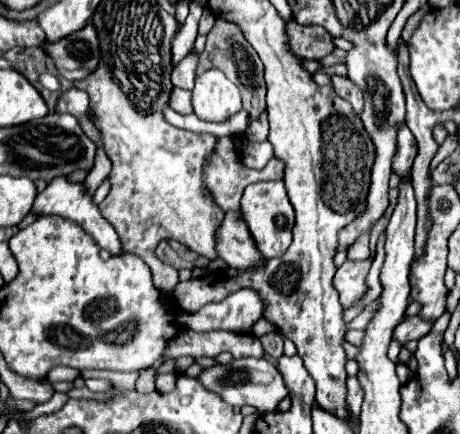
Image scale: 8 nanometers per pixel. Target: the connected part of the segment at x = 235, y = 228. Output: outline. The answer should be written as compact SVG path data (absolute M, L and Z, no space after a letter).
M228 212L222 228L218 230L218 252L220 258L236 270L252 270L266 264L266 258L260 256L256 242L252 240L248 226L240 220L240 214Z

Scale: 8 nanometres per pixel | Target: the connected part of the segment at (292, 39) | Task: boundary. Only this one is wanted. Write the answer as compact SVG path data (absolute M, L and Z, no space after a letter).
M294 18L286 20L286 36L288 36L290 50L298 58L320 60L334 50L332 36L324 28L296 24Z

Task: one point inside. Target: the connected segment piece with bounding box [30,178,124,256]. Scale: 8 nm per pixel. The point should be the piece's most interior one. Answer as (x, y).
(60, 198)

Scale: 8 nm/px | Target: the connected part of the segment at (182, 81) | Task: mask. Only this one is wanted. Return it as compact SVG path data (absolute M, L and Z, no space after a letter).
M188 54L172 72L172 84L176 88L184 88L184 90L192 90L194 86L194 72L196 72L196 62L198 56Z

